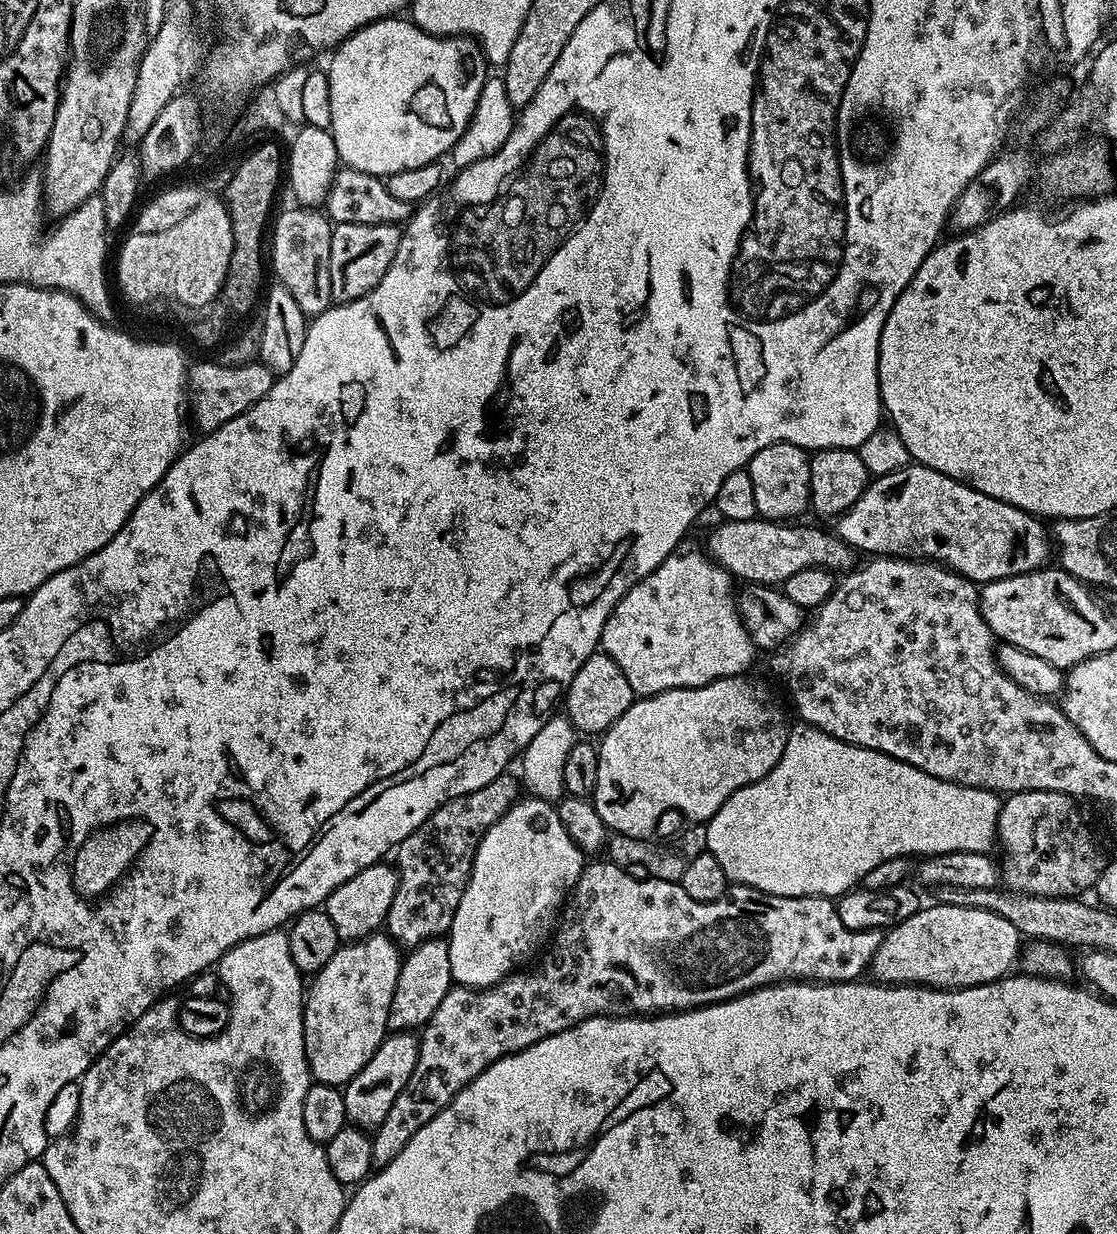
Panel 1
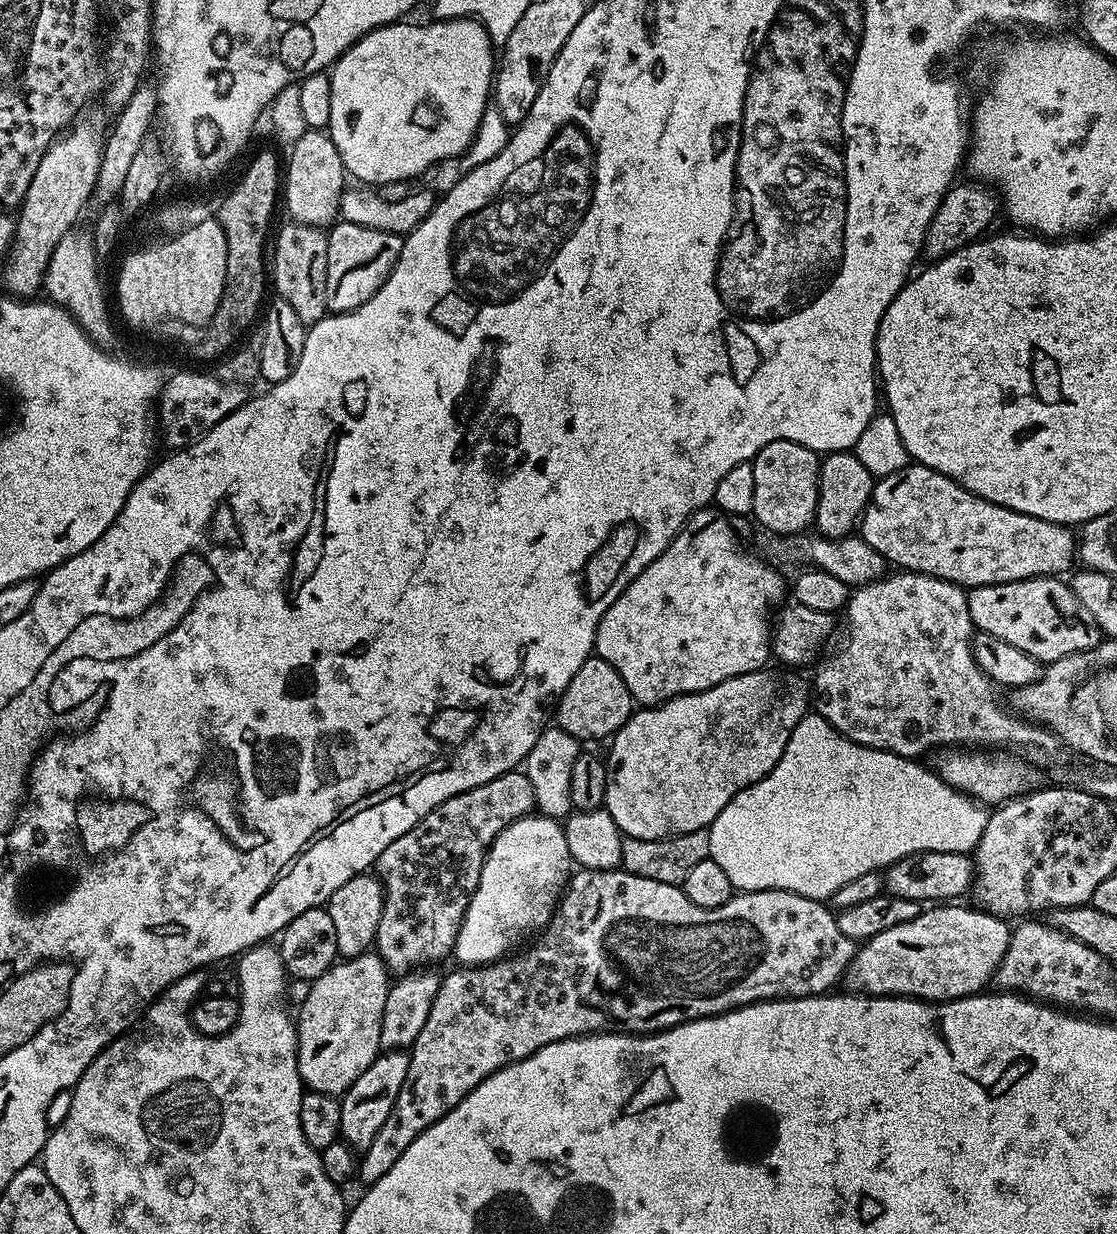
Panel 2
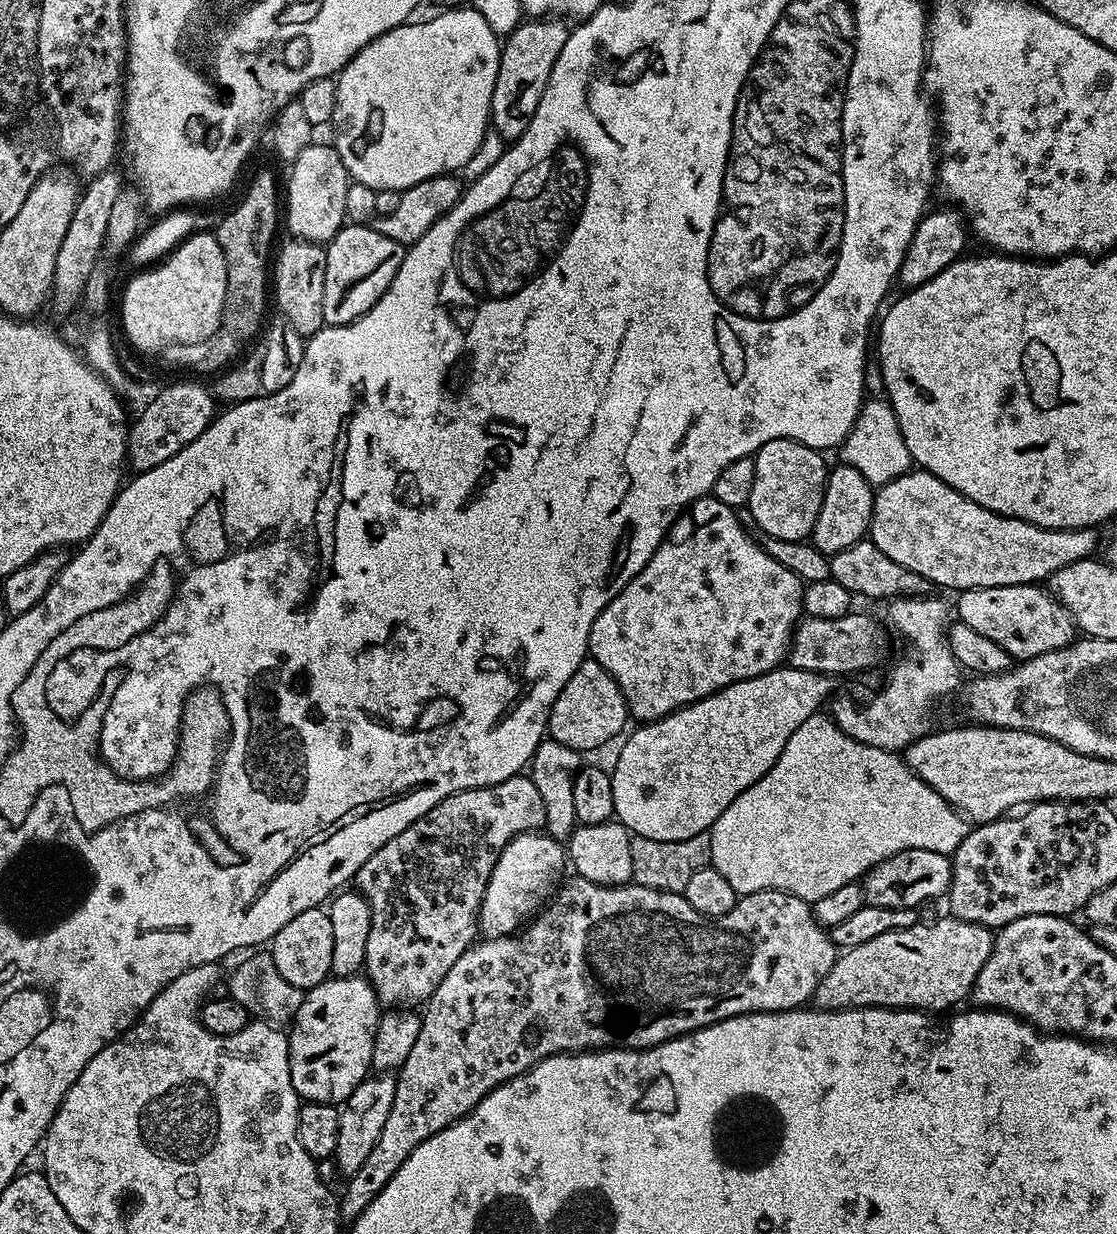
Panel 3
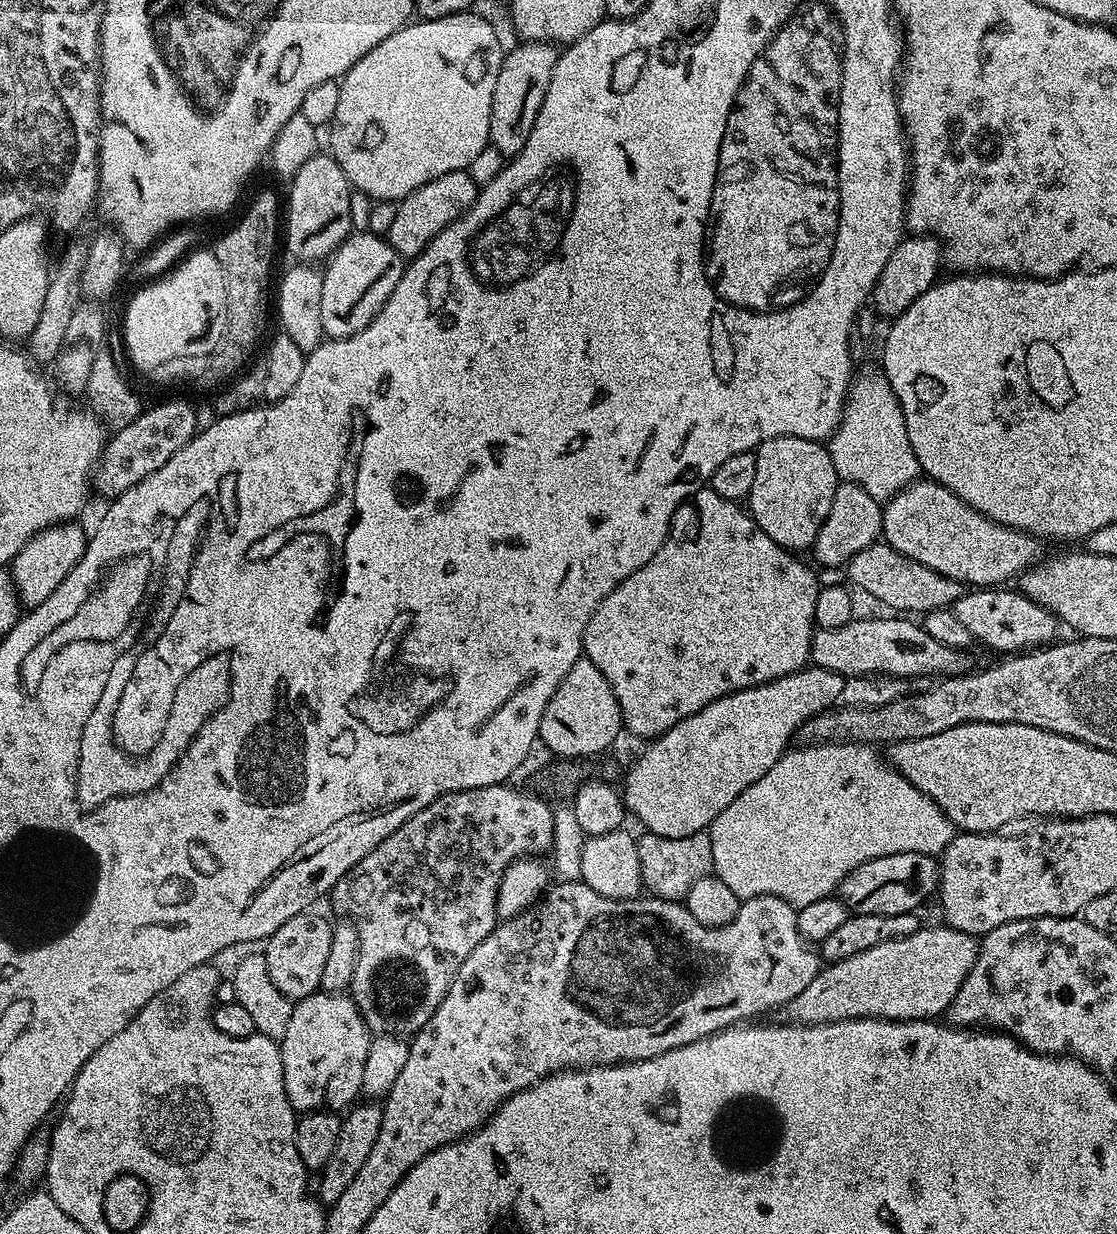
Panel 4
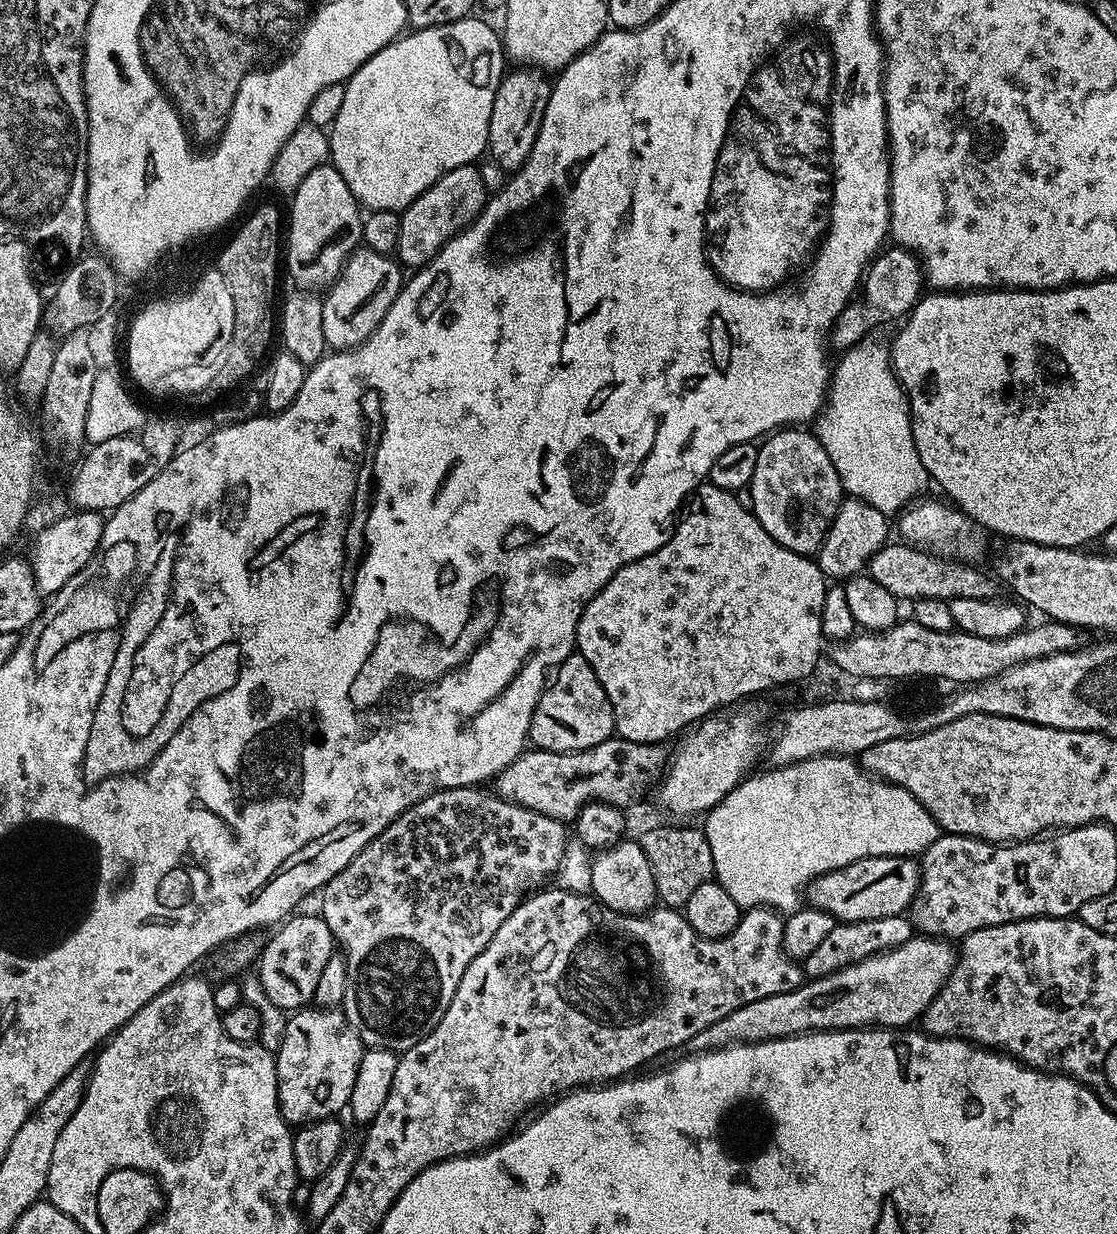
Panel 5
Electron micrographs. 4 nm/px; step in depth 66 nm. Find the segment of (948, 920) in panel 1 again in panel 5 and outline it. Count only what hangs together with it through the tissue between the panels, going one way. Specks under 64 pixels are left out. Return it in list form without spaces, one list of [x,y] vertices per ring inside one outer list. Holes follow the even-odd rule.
[[[923,934],[913,935],[911,940],[907,940],[902,946],[890,949],[889,952],[880,952],[877,956],[846,966],[842,970],[838,970],[829,976],[817,976],[809,979],[807,982],[800,985],[799,988],[790,990],[789,992],[779,992],[770,998],[760,998],[758,1002],[750,1002],[746,1006],[740,1006],[738,1010],[734,1010],[734,1014],[726,1014],[726,1018],[720,1018],[718,1022],[714,1022],[710,1026],[706,1026],[706,1030],[702,1030],[698,1034],[694,1034],[694,1038],[690,1038],[686,1045],[687,1051],[692,1054],[702,1052],[712,1052],[716,1048],[728,1048],[731,1044],[757,1044],[758,1042],[766,1042],[767,1040],[777,1040],[778,1038],[786,1038],[787,1036],[803,1036],[806,1032],[841,1032],[847,1028],[894,1028],[897,1030],[907,1029],[909,1026],[923,1017],[924,1011],[930,1006],[930,1002],[934,1002],[934,998],[939,992],[944,989],[944,984],[952,977],[952,971],[956,969],[958,959],[957,949],[952,949],[947,939],[933,938]]]

